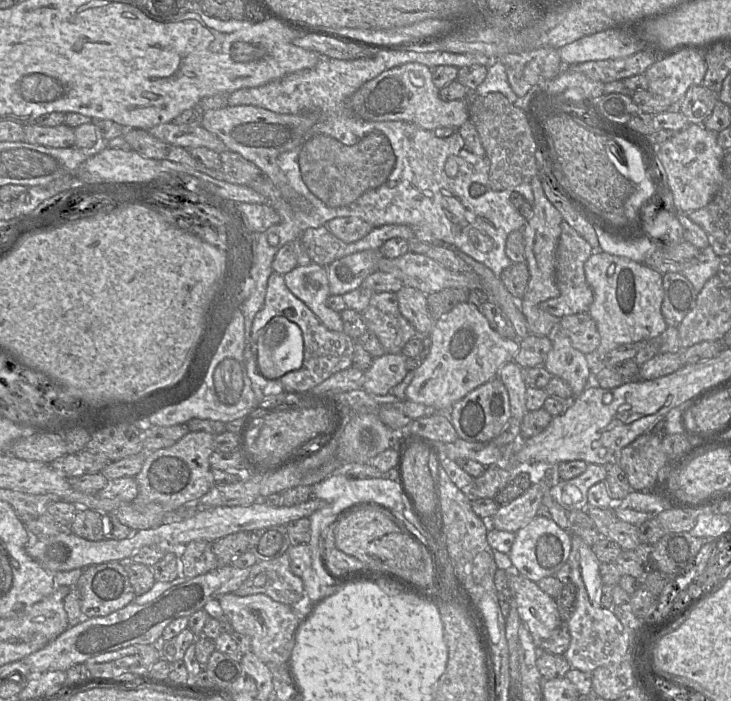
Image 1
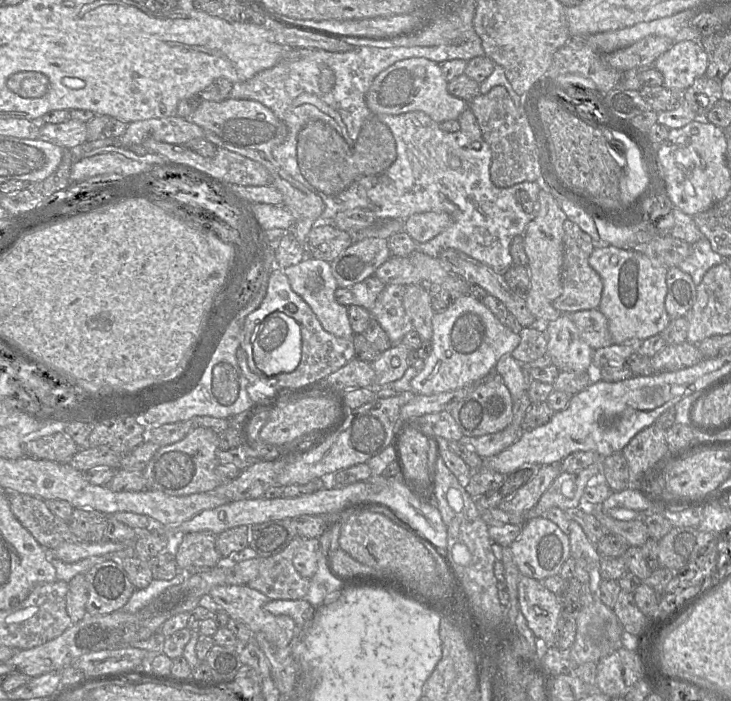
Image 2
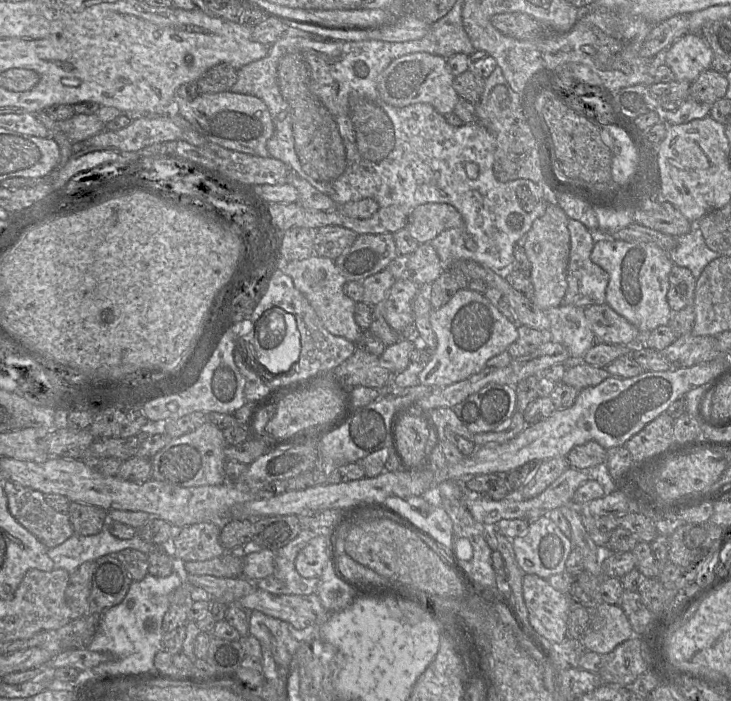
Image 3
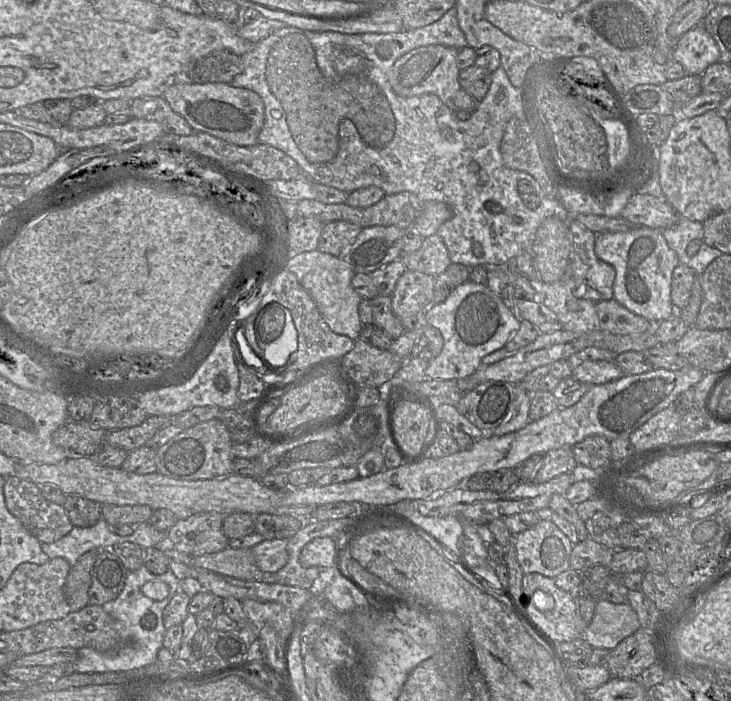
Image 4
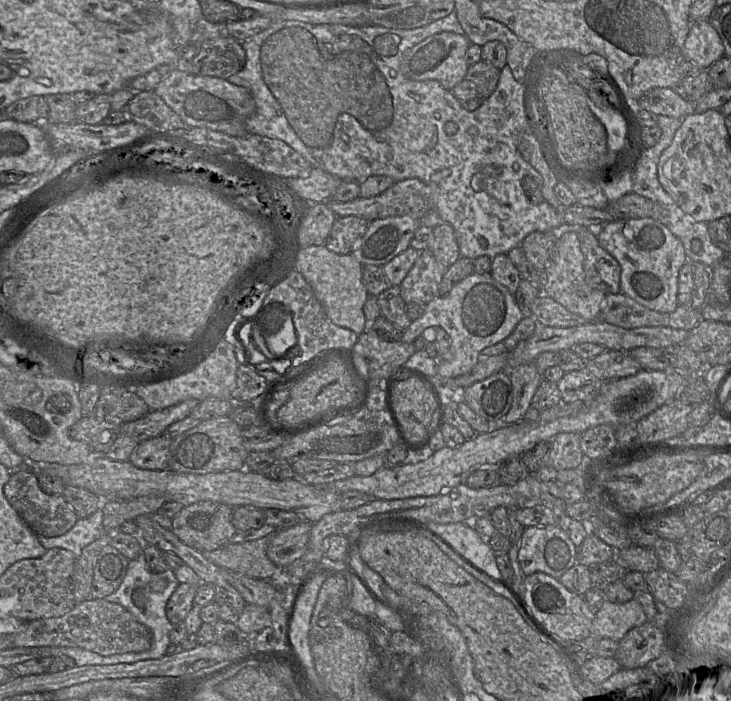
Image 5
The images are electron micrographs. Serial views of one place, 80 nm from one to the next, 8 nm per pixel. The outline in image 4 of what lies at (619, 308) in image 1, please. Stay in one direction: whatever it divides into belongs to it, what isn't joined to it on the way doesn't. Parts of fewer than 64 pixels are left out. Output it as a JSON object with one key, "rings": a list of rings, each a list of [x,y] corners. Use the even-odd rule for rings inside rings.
{"rings":[[[638,226],[627,232],[597,234],[595,254],[614,267],[613,299],[625,308],[653,324],[669,319],[677,311],[671,301],[671,289],[672,273],[680,261],[661,230]]]}

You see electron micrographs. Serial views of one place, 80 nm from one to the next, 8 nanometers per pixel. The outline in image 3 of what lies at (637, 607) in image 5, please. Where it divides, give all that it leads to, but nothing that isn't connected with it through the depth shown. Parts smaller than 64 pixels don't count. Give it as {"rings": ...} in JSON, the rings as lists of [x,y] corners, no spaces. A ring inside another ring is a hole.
{"rings":[[[603,602],[591,611],[591,620],[581,642],[585,651],[607,655],[633,637],[634,631],[623,609]]]}

